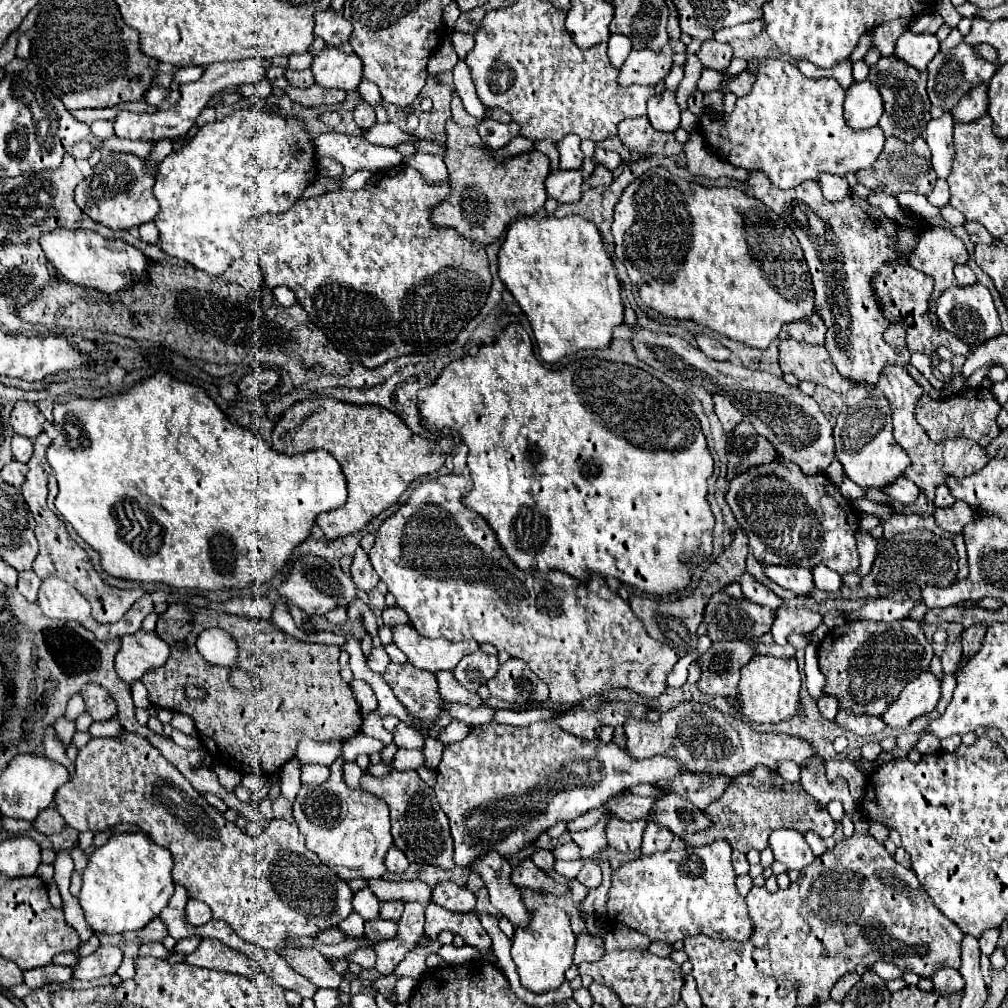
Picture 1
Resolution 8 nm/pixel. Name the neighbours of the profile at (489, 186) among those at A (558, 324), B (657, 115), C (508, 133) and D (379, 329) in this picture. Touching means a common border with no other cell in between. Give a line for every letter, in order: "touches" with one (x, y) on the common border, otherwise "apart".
A: touches (515, 220)
B: apart
C: touches (480, 137)
D: touches (450, 227)

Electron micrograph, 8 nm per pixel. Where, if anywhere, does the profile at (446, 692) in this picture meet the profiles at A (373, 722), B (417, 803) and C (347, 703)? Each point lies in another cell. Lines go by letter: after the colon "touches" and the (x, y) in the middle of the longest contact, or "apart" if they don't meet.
A: apart
B: apart
C: apart

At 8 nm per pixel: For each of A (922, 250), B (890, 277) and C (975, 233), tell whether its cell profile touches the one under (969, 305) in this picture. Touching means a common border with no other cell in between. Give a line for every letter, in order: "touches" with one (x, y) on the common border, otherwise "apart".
A: touches (935, 305)
B: touches (957, 336)
C: apart

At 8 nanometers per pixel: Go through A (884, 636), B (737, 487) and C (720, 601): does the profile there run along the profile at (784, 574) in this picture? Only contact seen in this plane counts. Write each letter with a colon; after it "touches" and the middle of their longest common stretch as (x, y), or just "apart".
A: apart
B: touches (789, 566)
C: apart

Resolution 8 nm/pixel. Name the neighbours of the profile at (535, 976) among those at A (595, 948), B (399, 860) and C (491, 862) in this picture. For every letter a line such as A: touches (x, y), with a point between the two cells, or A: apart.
A: touches (574, 952)
B: apart
C: touches (528, 925)

